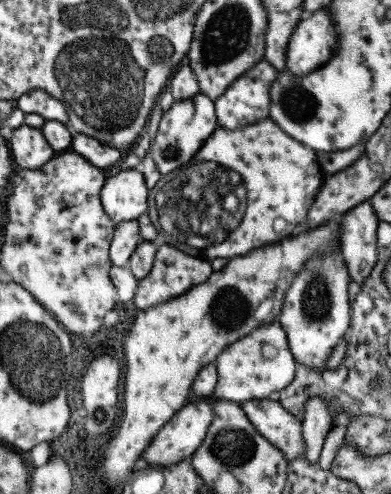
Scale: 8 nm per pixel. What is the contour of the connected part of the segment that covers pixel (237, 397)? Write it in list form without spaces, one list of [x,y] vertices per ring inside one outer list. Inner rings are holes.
[[[276,320],[261,324],[246,336],[229,344],[213,364],[216,369],[216,384],[211,398],[238,404],[249,399],[273,397],[277,391],[285,389],[291,383],[297,365],[289,352],[285,331]],[[265,346],[271,346],[271,358],[261,352],[261,348]]]

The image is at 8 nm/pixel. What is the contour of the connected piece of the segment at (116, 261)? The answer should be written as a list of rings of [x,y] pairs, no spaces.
[[[136,220],[117,223],[108,248],[113,266],[125,267],[133,249],[139,244],[139,229]]]

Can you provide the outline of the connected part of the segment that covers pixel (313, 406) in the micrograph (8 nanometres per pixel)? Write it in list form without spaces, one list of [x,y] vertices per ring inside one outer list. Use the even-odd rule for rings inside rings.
[[[322,396],[306,400],[301,422],[301,434],[306,444],[304,456],[309,462],[316,462],[326,433],[331,429],[331,415],[328,402]]]

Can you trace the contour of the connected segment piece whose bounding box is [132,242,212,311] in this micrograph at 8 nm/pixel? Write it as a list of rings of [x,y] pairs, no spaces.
[[[158,242],[152,267],[145,277],[138,280],[133,302],[137,310],[148,309],[153,304],[159,304],[169,299],[180,296],[192,286],[200,285],[211,274],[211,265],[203,260],[197,260],[197,256],[193,258],[175,247],[164,242]]]

